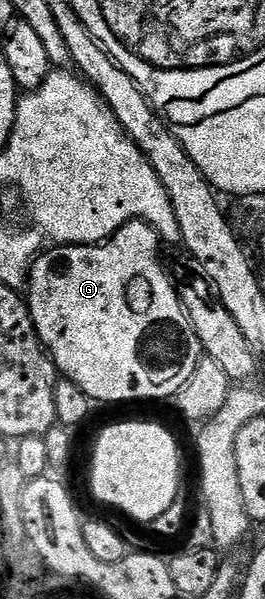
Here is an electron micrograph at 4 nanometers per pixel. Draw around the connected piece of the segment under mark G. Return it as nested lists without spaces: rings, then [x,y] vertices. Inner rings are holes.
[[[142,220],[123,224],[99,244],[49,247],[32,261],[26,299],[36,333],[63,379],[86,390],[94,402],[124,404],[127,400],[164,400],[188,384],[202,357],[198,334],[184,311],[167,267],[160,265],[159,231]]]

